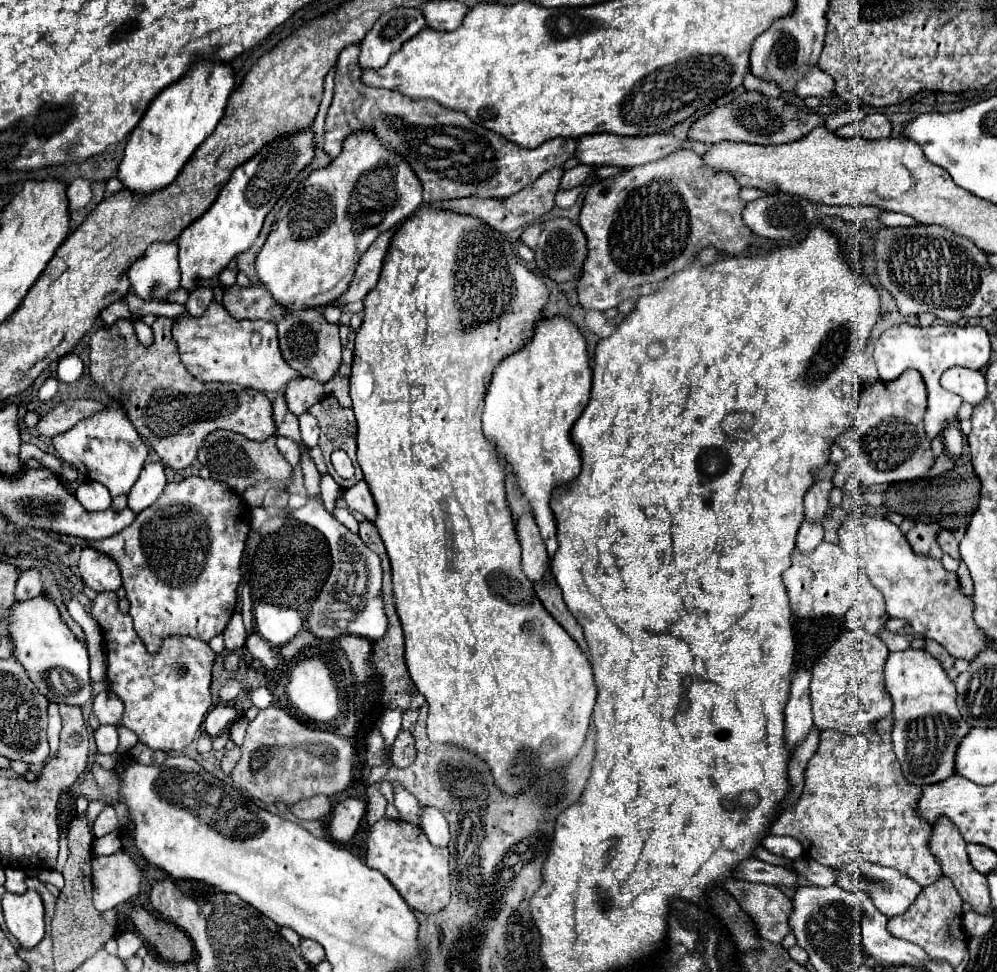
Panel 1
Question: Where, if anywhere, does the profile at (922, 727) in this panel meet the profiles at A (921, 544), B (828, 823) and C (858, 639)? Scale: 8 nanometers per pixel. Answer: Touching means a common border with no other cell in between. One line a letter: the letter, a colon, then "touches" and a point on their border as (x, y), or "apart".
A: apart
B: touches (896, 755)
C: touches (885, 683)

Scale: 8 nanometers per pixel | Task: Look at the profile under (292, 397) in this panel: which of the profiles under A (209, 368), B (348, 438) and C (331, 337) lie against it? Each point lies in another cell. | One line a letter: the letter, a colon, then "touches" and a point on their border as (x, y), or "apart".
A: touches (291, 380)
B: touches (315, 403)
C: touches (312, 379)

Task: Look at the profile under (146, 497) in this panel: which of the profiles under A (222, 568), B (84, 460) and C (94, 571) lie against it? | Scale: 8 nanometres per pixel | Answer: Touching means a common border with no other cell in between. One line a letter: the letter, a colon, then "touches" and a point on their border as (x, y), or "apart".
A: touches (157, 500)
B: touches (136, 479)
C: apart

